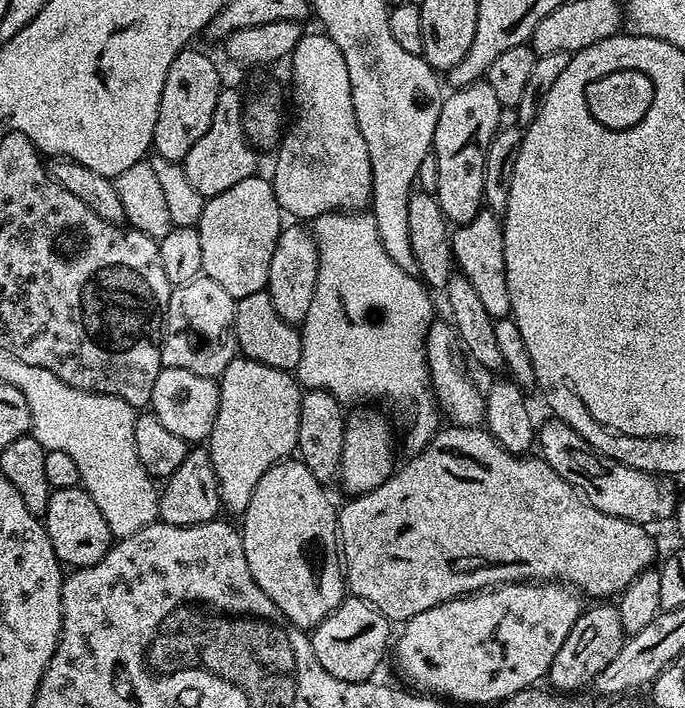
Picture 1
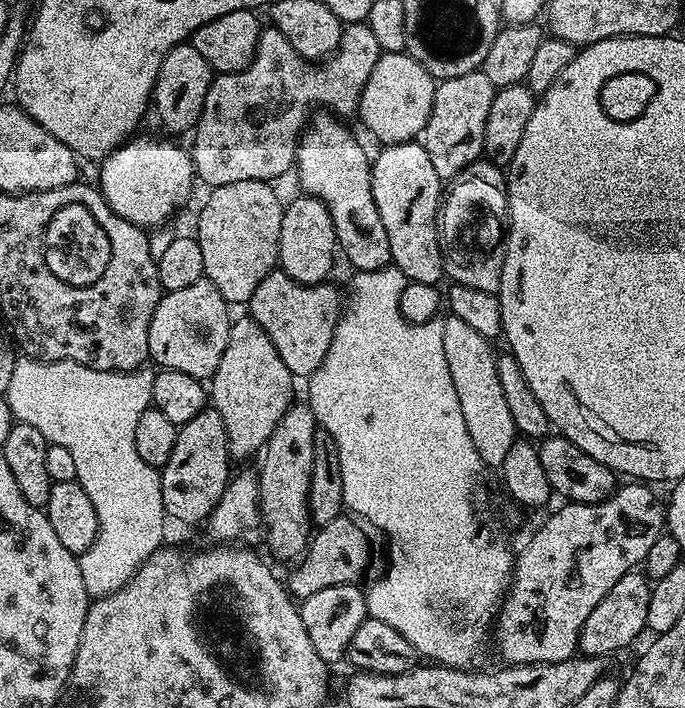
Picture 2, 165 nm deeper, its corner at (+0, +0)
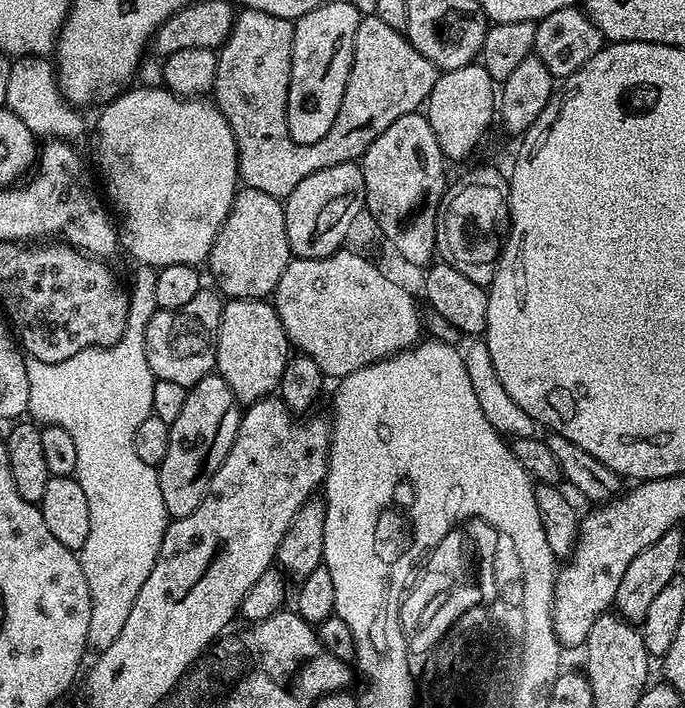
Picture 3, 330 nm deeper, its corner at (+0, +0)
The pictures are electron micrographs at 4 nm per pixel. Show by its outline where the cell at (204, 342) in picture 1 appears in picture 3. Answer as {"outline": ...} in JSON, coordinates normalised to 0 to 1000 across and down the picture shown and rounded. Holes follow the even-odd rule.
{"outline":[[[293,410],[272,432],[260,432],[260,438],[232,436],[219,449],[213,460],[213,511],[219,511],[229,537],[260,540],[260,545],[277,549],[295,534],[311,530],[324,424],[309,412]]]}

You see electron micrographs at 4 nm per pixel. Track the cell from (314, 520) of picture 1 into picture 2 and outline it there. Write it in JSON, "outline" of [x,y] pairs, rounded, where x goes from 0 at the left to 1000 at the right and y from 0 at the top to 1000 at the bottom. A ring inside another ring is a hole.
{"outline":[[[428,568],[412,596],[400,602],[400,613],[378,640],[377,705],[382,751],[391,756],[391,774],[409,785],[436,787],[453,767],[458,742],[450,726],[450,694],[455,679],[458,619],[464,600],[454,573],[447,568]]]}

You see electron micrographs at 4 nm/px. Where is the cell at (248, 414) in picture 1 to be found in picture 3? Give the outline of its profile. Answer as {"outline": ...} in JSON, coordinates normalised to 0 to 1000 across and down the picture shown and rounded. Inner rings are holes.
{"outline":[[[390,422],[333,424],[323,434],[314,524],[342,551],[352,572],[396,561],[407,549],[422,501],[423,487],[412,449],[406,449],[403,434]]]}

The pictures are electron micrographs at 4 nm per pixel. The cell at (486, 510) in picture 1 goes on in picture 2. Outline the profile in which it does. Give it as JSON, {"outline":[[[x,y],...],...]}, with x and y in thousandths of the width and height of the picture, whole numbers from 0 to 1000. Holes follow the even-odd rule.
{"outline":[[[499,726],[493,732],[488,732],[488,737],[472,742],[454,758],[447,778],[436,787],[435,795],[438,798],[422,811],[420,819],[418,818],[422,838],[434,849],[441,849],[453,845],[453,839],[458,839],[464,833],[476,833],[476,828],[517,825],[530,821],[531,806],[536,805],[537,795],[543,791],[543,780],[537,775],[536,754],[539,756],[508,726]]]}

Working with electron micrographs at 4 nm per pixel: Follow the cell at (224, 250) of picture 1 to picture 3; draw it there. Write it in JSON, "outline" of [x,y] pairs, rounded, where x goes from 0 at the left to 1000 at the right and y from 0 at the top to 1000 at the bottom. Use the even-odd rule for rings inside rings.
{"outline":[[[352,264],[301,369],[314,405],[333,424],[384,424],[396,419],[425,366],[413,287],[401,277],[382,274],[382,268]]]}

